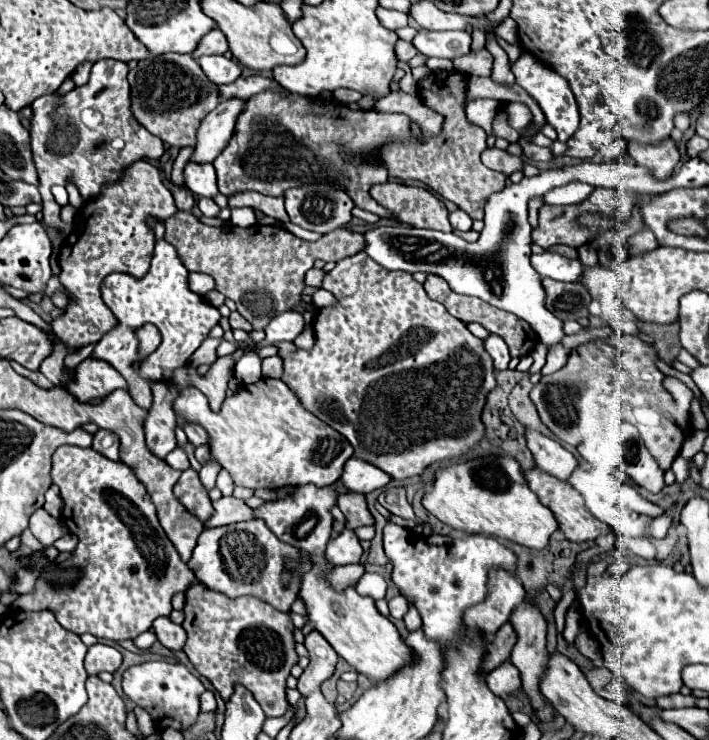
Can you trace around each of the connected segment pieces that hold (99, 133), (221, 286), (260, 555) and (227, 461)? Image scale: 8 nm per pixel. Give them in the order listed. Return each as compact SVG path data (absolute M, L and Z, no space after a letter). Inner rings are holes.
M102 59L94 63L90 81L84 87L76 87L76 101L60 101L60 99L36 99L32 107L30 119L30 145L32 159L36 163L38 179L40 179L40 195L42 195L42 223L44 227L52 227L59 231L63 238L66 223L60 219L60 205L54 201L50 189L52 185L74 183L84 195L84 199L94 199L98 191L106 183L118 181L120 173L130 167L134 161L150 159L156 161L164 155L164 143L148 133L130 111L130 93L128 93L128 65L114 59ZM92 109L100 115L96 127L88 127L84 121L84 113Z
M176 211L176 215L164 221L164 225L164 239L178 251L184 267L214 277L216 289L236 303L238 313L248 319L254 329L264 329L274 315L290 311L300 303L302 289L306 287L304 273L316 259L344 259L364 247L362 233L346 227L328 231L318 241L304 241L280 225L254 225L248 229L238 229L234 225L208 227L190 211Z
M252 519L226 527L204 529L198 537L198 545L192 553L192 559L188 561L188 567L194 571L196 579L212 591L220 591L228 597L254 595L270 603L278 611L290 611L290 605L296 601L296 589L282 587L280 583L286 555L292 555L298 561L298 555L302 553L282 543L274 533L270 533L264 521Z
M260 379L258 383L252 383L250 387L244 385L240 391L236 391L232 397L226 397L222 411L214 413L208 405L208 399L202 391L196 387L186 387L180 391L178 399L174 401L174 411L188 421L200 423L212 439L212 455L222 463L222 467L232 475L236 485L250 487L250 489L280 489L288 485L316 485L316 487L328 487L336 483L342 475L344 463L352 457L350 443L332 427L322 423L318 417L308 413L298 397L282 383L282 379Z

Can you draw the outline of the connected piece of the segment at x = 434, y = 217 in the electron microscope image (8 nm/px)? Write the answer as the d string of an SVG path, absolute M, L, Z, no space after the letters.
M388 181L384 185L374 185L370 195L410 227L452 231L444 203L426 189Z

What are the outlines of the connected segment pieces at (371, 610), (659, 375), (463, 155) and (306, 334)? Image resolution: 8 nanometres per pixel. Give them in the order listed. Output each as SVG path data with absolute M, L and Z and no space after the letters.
M306 555L312 563L312 569L298 577L298 599L306 605L308 619L314 629L332 645L332 649L346 659L358 673L364 673L374 683L388 679L392 673L402 669L414 659L414 653L400 639L394 623L380 615L372 597L362 597L356 593L354 585L344 591L336 591L326 579L326 573L334 567L326 561L324 555Z
M614 334L605 339L596 339L587 342L586 345L576 347L570 353L568 363L560 371L556 371L552 375L544 375L532 387L530 399L538 407L542 423L560 441L570 443L574 447L578 447L584 441L588 425L596 425L596 423L600 425L602 421L632 423L640 431L640 437L642 437L646 449L650 451L650 455L654 455L654 459L658 461L662 471L668 471L672 461L678 457L682 443L692 433L692 421L690 421L690 413L680 411L678 405L674 403L672 395L662 387L662 381L666 375L662 371L658 371L658 367L654 365L654 359L656 359L656 349L646 345L644 341L640 341L636 335Z
M432 71L428 75L428 79L420 81L418 83L418 95L422 97L422 103L426 107L430 107L432 111L440 113L444 117L444 123L442 123L442 131L434 137L434 139L422 139L422 129L418 129L418 123L410 123L410 131L412 131L412 137L408 141L394 141L394 143L386 143L386 147L382 147L382 151L378 151L378 159L382 161L382 165L386 165L388 169L388 175L390 177L396 177L396 179L402 179L402 181L408 181L408 179L414 179L414 181L420 181L424 185L428 185L436 195L456 203L462 211L466 211L472 219L482 219L484 217L484 203L486 199L498 191L502 191L505 188L506 175L501 172L492 171L488 169L482 161L480 161L480 155L482 151L486 149L486 133L484 129L480 129L478 125L470 123L464 115L464 103L466 103L466 75L462 71Z
M307 327L296 339L295 345L301 349L311 349L314 345L314 332L312 327Z

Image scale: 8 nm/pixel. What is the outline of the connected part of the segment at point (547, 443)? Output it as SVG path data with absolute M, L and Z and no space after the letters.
M526 429L526 443L528 449L534 455L536 467L540 467L542 471L566 481L568 475L578 467L576 457L566 451L558 441L534 431L534 429Z

